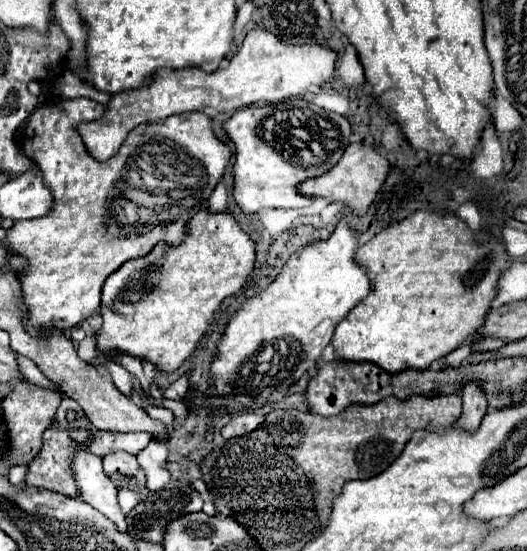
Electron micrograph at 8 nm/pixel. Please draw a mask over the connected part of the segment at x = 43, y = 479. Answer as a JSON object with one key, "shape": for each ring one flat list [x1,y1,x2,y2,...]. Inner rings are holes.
{"shape":[[63,398,59,410,57,410,57,428,49,428,45,434,43,434,43,448,41,452,35,456,35,460,29,464,27,468,27,476,25,476,25,486,33,486,33,488,45,488,45,490,53,490,53,492,59,492,59,494,65,494,65,496,77,496,77,488,75,488,75,480,73,480,73,474,71,474,71,456,73,456,73,440,67,432,67,428,87,428,89,426,89,420,87,416,81,412,79,404,77,402,71,402,71,398],[73,410,77,414,77,418,73,422,67,420,67,412]]}

